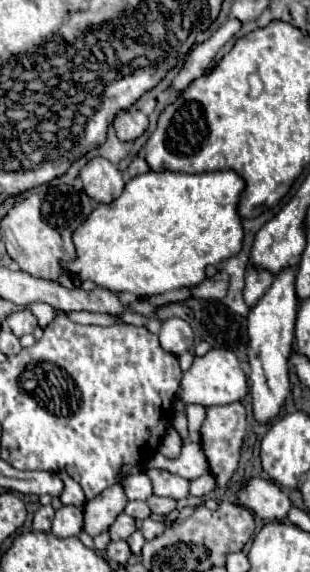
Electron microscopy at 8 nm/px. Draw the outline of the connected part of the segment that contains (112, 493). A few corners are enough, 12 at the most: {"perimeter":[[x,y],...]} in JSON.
{"perimeter":[[120,482],[84,508],[84,530],[96,536],[110,528],[128,498]]}

